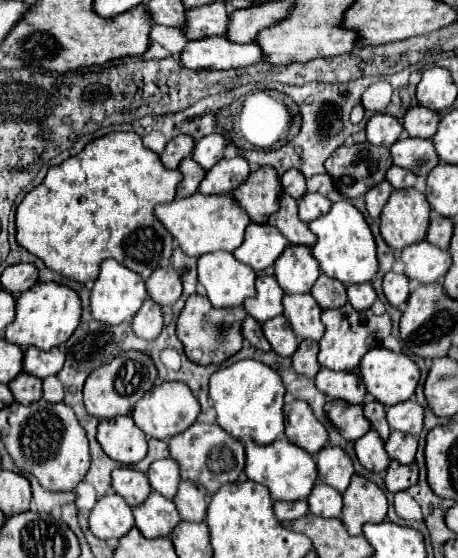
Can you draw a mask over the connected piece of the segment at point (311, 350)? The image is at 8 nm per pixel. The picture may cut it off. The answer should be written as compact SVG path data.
M303 340L299 344L299 348L295 350L295 354L291 356L293 360L293 368L299 376L307 376L313 378L319 372L319 362L317 362L317 352L319 352L319 344L311 342L311 340Z

